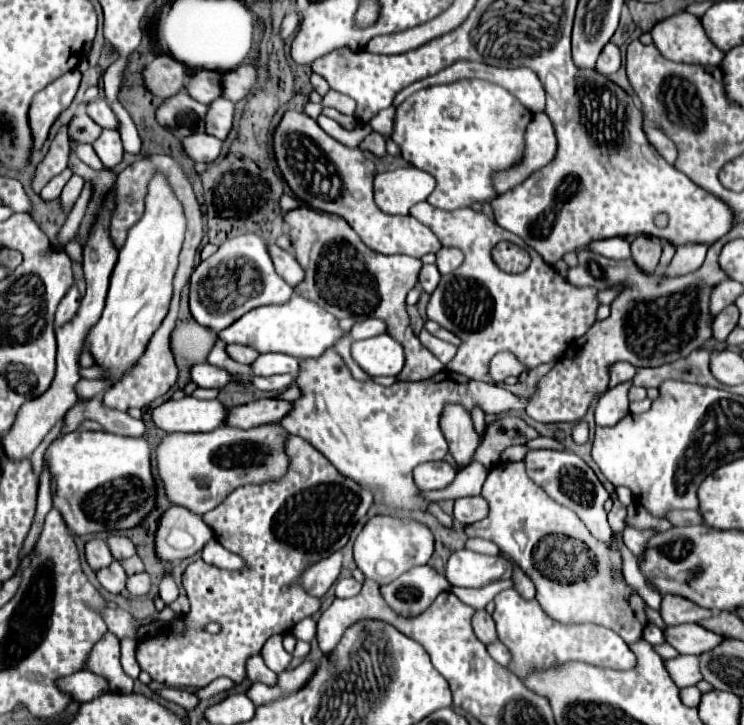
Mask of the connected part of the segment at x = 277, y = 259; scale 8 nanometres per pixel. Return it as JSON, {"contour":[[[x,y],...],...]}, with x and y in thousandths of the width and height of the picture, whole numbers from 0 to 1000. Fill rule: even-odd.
{"contour":[[[362,338],[362,349],[367,352],[367,363],[370,363],[370,371],[372,377],[391,393],[391,396],[399,396],[407,385],[410,385],[410,374],[407,368],[399,363],[399,357],[380,346],[378,341],[372,338]]]}

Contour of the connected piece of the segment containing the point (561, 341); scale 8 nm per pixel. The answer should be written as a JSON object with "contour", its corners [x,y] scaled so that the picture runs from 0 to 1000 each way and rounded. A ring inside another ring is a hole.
{"contour":[[[566,277],[550,291],[558,302],[571,308],[598,341],[617,341],[625,349],[625,363],[609,374],[609,379],[595,379],[593,390],[582,401],[574,437],[620,468],[614,490],[601,501],[601,509],[630,523],[657,526],[652,517],[652,503],[671,484],[690,487],[698,501],[719,509],[730,501],[749,498],[767,470],[786,462],[800,446],[802,429],[802,401],[776,399],[754,379],[743,374],[703,330],[679,319],[663,308],[655,297],[638,294],[630,286],[614,291],[593,291]],[[684,332],[703,341],[714,352],[714,366],[703,377],[679,377],[663,360],[663,343],[668,335]]]}

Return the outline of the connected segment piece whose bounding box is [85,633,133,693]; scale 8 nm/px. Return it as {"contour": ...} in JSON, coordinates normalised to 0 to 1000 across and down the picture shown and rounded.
{"contour":[[[141,873],[120,903],[120,920],[114,920],[147,939],[149,953],[179,956],[179,937],[168,931],[160,914],[160,881],[152,873]]]}

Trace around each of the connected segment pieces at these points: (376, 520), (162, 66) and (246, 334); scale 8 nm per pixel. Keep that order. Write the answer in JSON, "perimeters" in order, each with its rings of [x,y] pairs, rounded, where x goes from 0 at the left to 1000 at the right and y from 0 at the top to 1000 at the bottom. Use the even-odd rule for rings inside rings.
{"perimeters":[[[[499,713],[474,752],[477,777],[491,793],[509,807],[520,807],[531,801],[536,793],[550,788],[550,782],[571,779],[582,766],[582,738],[579,732],[560,721],[544,716],[526,716],[526,713]]],[[[214,76],[203,87],[198,87],[192,106],[195,106],[195,120],[200,120],[206,131],[227,137],[249,123],[254,95],[246,87],[238,87],[227,76]]],[[[394,407],[380,421],[356,421],[345,423],[345,429],[335,429],[319,446],[294,459],[305,473],[324,473],[335,479],[345,479],[351,487],[386,487],[399,495],[426,495],[440,481],[450,479],[450,473],[464,462],[456,451],[453,437],[429,423],[423,415],[410,412],[405,407]]]]}

